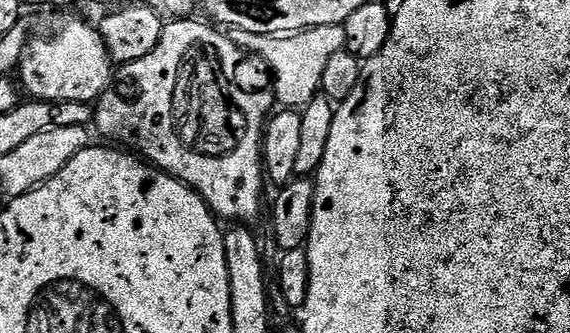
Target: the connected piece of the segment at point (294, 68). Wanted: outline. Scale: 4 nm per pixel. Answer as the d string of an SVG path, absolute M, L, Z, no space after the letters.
M341 24L316 26L281 36L248 34L248 30L231 28L228 35L236 47L247 54L259 56L270 67L275 101L286 110L301 110L319 95L326 63L331 60L332 54L346 47L346 29Z

